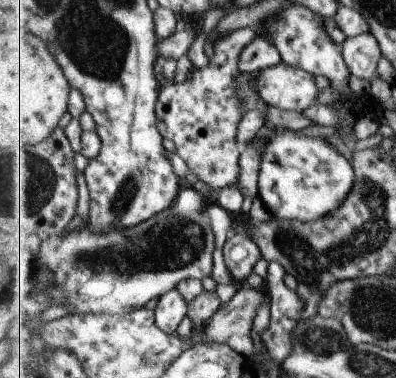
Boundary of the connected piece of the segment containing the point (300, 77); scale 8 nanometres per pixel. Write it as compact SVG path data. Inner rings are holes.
M282 61L257 72L251 85L263 103L304 112L309 106L317 105L320 90L313 76L303 68Z

